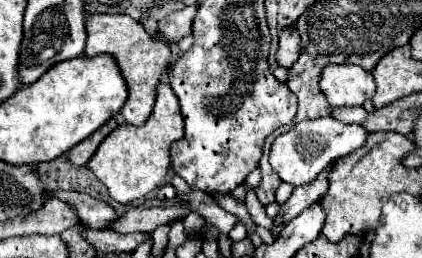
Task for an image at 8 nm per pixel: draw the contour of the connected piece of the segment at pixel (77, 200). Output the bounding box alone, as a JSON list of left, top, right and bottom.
[48,191,116,229]

